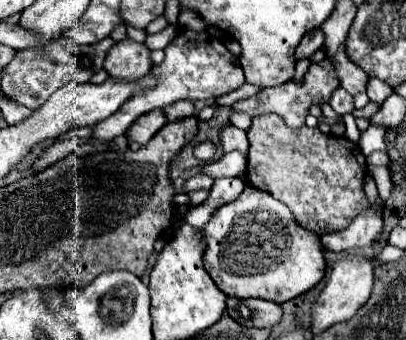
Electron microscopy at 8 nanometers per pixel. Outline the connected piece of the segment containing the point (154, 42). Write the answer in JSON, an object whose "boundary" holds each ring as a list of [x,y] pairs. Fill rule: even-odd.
{"boundary":[[[170,24],[170,26],[166,26],[162,32],[158,32],[158,34],[148,34],[146,46],[152,48],[152,50],[156,50],[156,48],[164,50],[164,48],[168,46],[168,40],[172,40],[172,36],[176,36],[176,32],[178,32],[178,26]]]}

